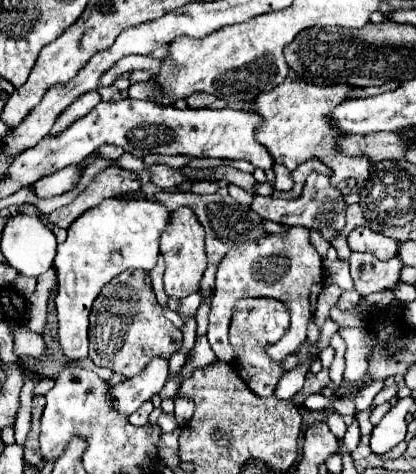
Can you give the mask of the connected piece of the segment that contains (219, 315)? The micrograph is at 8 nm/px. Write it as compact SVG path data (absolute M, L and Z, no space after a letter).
M287 226L285 234L269 234L265 238L247 240L233 248L219 264L215 280L215 298L209 312L209 330L207 338L213 352L221 362L233 362L235 354L227 340L227 330L235 302L245 298L275 298L291 310L291 328L283 342L276 342L267 348L267 355L273 360L285 360L295 348L307 338L307 322L315 314L315 302L323 288L323 268L321 256L309 240L311 230L305 226Z

